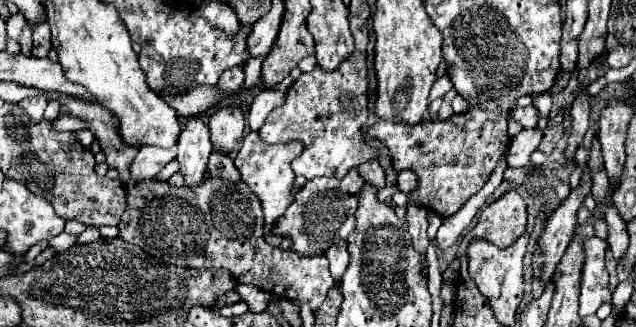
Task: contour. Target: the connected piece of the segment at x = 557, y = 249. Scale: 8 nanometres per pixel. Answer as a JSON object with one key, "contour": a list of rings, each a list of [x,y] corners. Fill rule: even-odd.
{"contour":[[[584,171],[580,185],[570,191],[570,195],[556,207],[550,215],[544,233],[540,235],[540,245],[544,251],[544,281],[550,281],[556,265],[560,263],[568,243],[572,241],[576,227],[576,213],[584,205],[586,195],[592,189],[592,171]]]}

